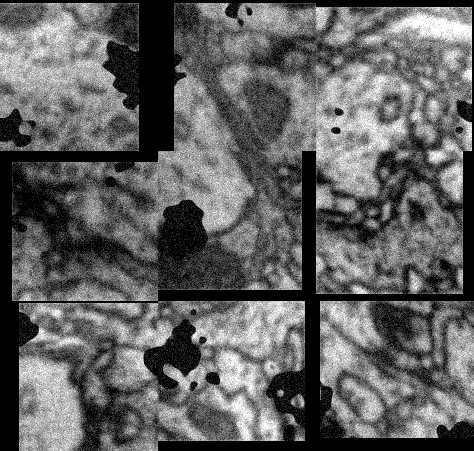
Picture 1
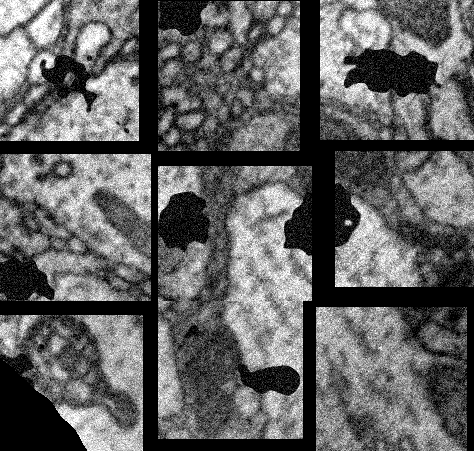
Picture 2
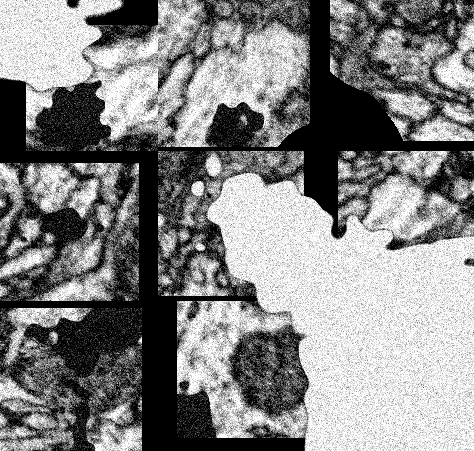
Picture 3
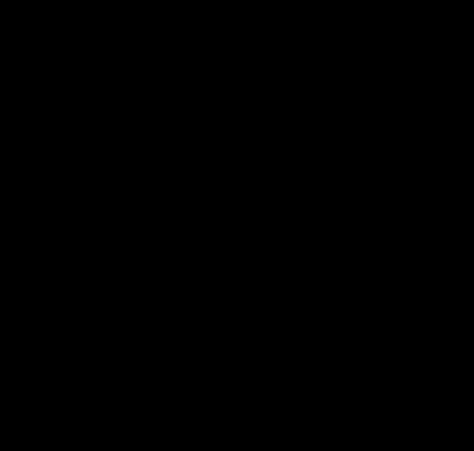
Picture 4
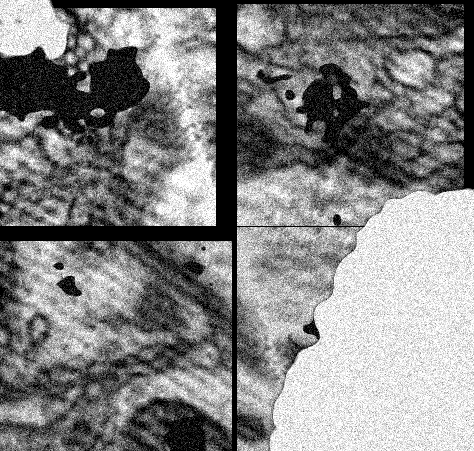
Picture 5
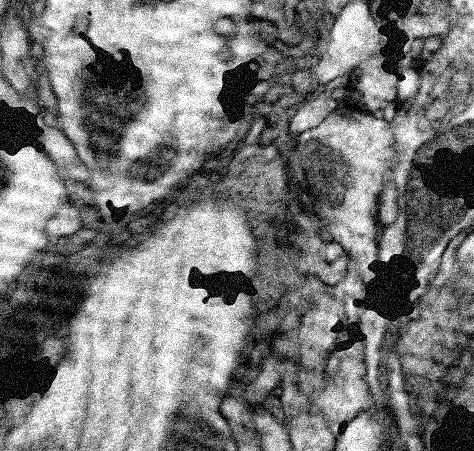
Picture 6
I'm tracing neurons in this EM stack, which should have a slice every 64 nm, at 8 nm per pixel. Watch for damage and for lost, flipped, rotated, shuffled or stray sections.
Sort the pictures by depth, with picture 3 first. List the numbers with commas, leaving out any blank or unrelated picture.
3, 6, 2, 5, 1

